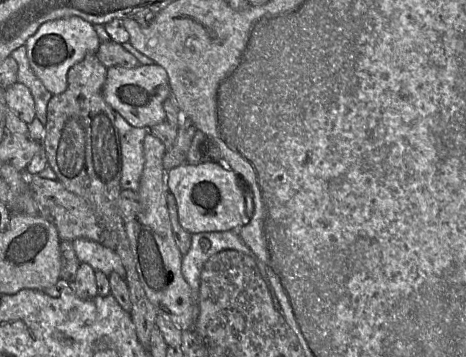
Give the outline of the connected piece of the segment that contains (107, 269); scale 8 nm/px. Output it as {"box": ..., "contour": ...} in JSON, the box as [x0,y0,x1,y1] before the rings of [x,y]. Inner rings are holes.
{"box":[72,238,126,279],"contour":[[[85,238],[75,239],[72,243],[80,263],[89,264],[94,271],[101,271],[107,276],[115,272],[125,279],[126,270],[114,250]]]}

